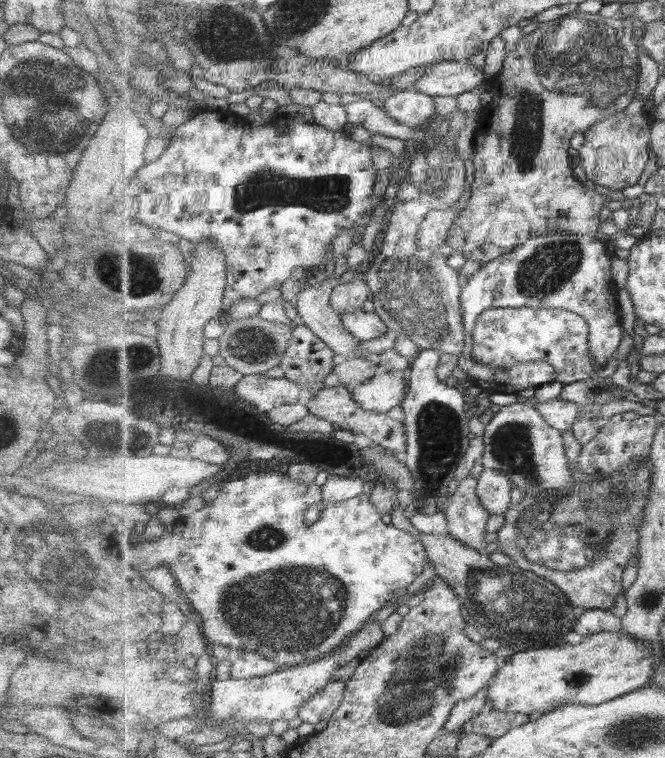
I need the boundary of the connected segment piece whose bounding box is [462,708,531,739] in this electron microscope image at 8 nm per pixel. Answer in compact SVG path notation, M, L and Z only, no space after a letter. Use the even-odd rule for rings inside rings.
M488 708L468 720L463 733L487 735L494 739L505 736L512 728L529 722L531 716L511 711L497 711Z

